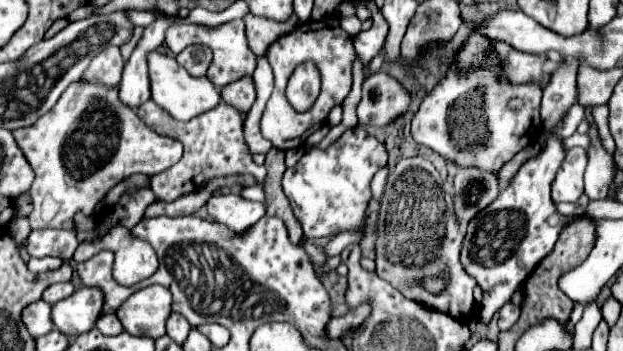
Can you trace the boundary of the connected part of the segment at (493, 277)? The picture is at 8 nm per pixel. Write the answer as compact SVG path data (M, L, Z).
M554 128L546 130L544 134L546 134L544 150L540 154L532 156L530 160L526 160L520 166L520 170L516 172L516 176L510 180L510 184L506 188L502 188L500 196L484 212L480 212L480 216L476 216L476 220L472 220L472 224L468 224L468 232L466 232L464 246L462 246L462 264L464 264L466 272L470 276L474 276L478 280L478 286L484 290L482 310L480 310L482 324L488 324L492 320L494 312L498 312L506 302L512 300L514 292L530 276L532 268L536 268L540 264L540 260L544 260L552 252L552 248L558 240L560 228L564 228L564 224L568 224L568 218L556 212L554 202L550 198L550 186L556 178L558 168L562 166L562 162L566 158L564 140L554 134Z

